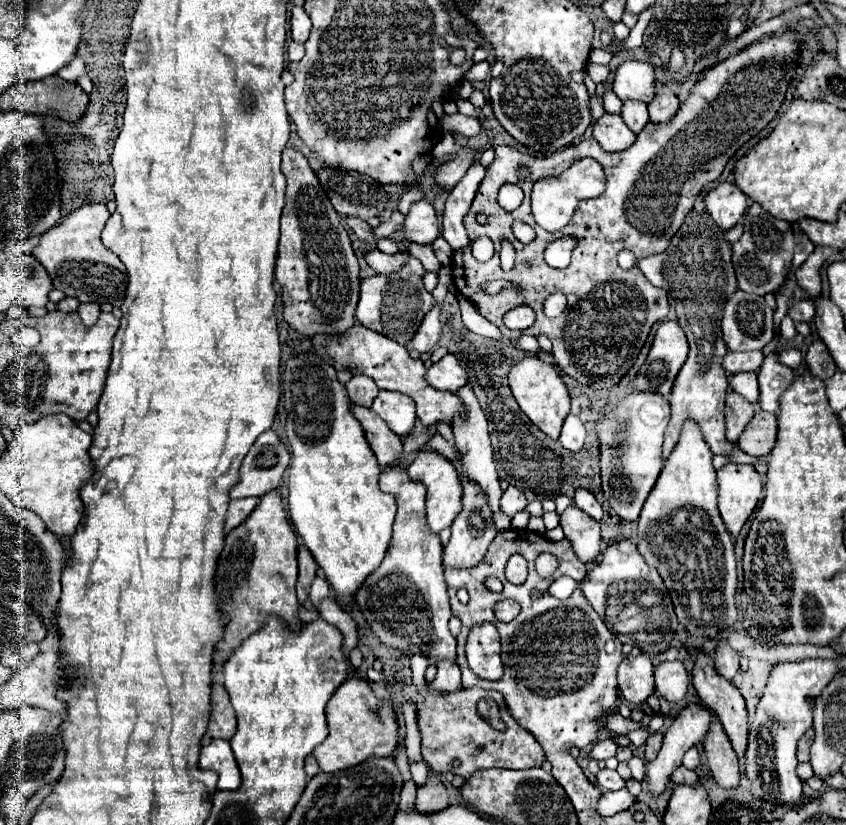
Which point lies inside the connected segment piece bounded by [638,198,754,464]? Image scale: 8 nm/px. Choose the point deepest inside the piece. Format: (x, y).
(696, 270)

